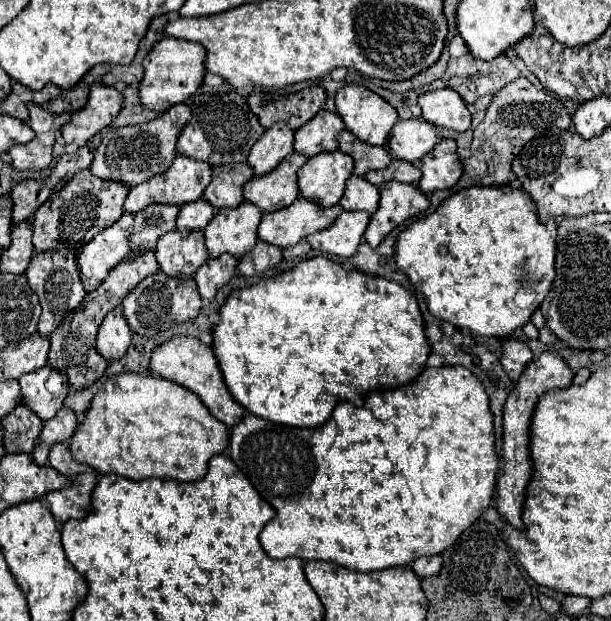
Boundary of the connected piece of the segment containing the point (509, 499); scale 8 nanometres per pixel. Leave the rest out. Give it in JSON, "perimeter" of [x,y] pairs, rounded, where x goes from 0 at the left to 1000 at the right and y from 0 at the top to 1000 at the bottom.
{"perimeter":[[[889,567],[879,580],[872,580],[856,605],[849,609],[846,622],[833,634],[827,654],[823,654],[823,757],[813,770],[813,821],[827,834],[830,844],[836,844],[846,853],[856,853],[859,844],[853,841],[853,821],[859,808],[859,786],[872,767],[872,741],[866,728],[866,699],[869,699],[869,673],[876,663],[876,654],[889,634],[908,625],[931,625],[938,618],[938,605],[931,589],[905,567]]]}

